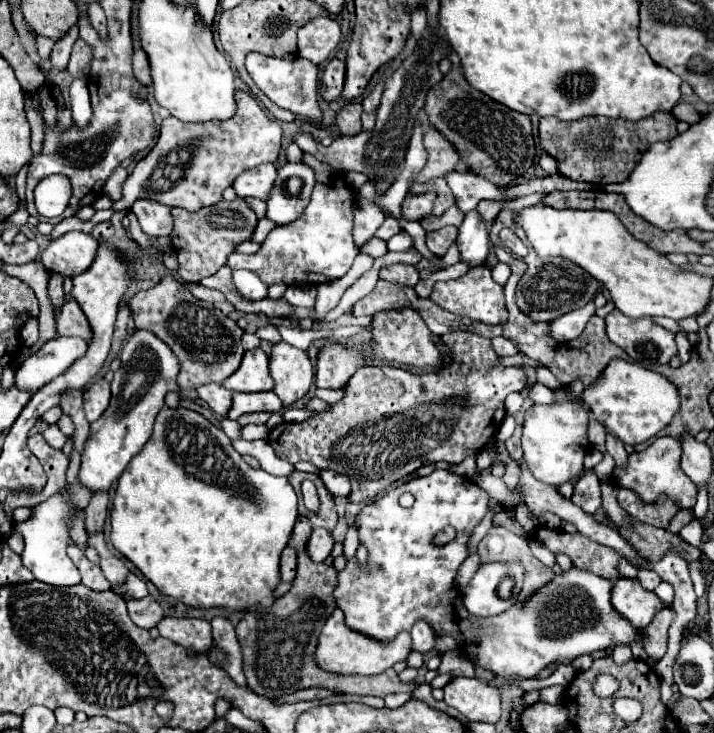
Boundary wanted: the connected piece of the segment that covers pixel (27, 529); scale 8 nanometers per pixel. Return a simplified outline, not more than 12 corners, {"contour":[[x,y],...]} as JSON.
{"contour":[[71,485],[13,523],[23,565],[55,587],[81,583],[67,555]]}

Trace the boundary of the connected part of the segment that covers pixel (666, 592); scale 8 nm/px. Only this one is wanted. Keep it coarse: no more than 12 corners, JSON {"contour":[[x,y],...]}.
{"contour":[[665,581],[657,587],[655,595],[663,605],[671,605],[673,587]]}

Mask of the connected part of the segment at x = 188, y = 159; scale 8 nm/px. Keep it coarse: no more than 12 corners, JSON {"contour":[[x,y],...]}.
{"contour":[[237,89],[225,123],[167,117],[113,209],[197,211],[281,149],[281,127]]}

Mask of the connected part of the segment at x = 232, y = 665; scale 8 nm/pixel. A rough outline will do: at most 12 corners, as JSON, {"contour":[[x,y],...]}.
{"contour":[[219,615],[211,621],[213,643],[227,653],[223,669],[247,687],[241,647],[233,623]]}

